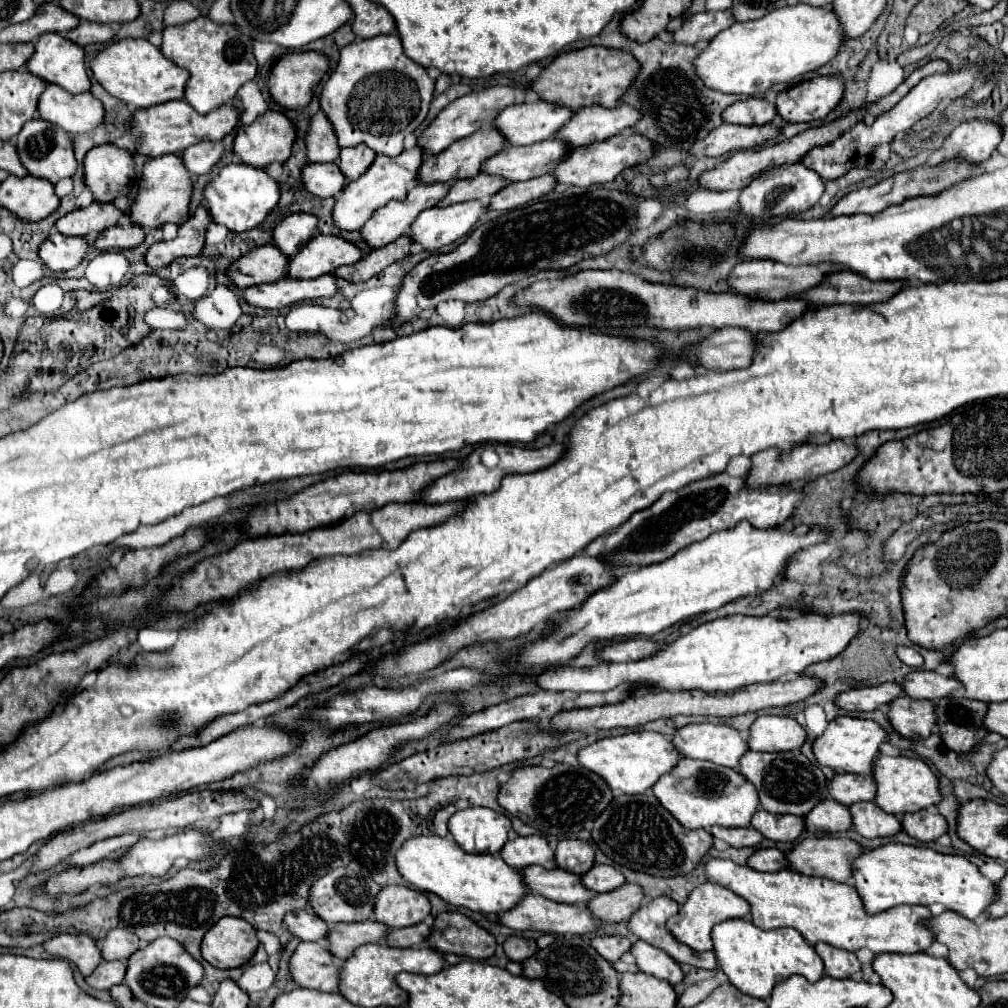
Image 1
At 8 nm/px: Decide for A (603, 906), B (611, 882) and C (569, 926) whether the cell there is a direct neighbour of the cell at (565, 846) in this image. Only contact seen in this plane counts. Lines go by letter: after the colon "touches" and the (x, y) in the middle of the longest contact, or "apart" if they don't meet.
A: apart
B: touches (588, 870)
C: apart

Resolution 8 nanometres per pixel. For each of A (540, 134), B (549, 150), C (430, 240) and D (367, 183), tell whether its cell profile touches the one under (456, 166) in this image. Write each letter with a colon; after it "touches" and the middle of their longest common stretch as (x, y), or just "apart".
A: touches (499, 133)
B: touches (491, 156)
C: apart
D: touches (418, 169)

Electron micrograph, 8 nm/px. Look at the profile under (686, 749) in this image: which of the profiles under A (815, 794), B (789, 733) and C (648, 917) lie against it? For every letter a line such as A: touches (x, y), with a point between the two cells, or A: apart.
A: touches (740, 758)
B: touches (746, 742)
C: apart

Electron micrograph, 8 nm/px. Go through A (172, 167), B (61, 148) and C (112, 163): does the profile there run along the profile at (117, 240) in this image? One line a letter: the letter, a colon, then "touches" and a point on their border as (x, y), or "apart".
A: touches (136, 224)
B: apart
C: apart

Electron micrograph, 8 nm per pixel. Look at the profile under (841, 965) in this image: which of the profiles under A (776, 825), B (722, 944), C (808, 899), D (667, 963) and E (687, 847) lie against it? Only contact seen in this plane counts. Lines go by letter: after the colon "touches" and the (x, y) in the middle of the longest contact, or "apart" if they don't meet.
A: apart
B: touches (820, 958)
C: touches (835, 946)
D: apart
E: apart

